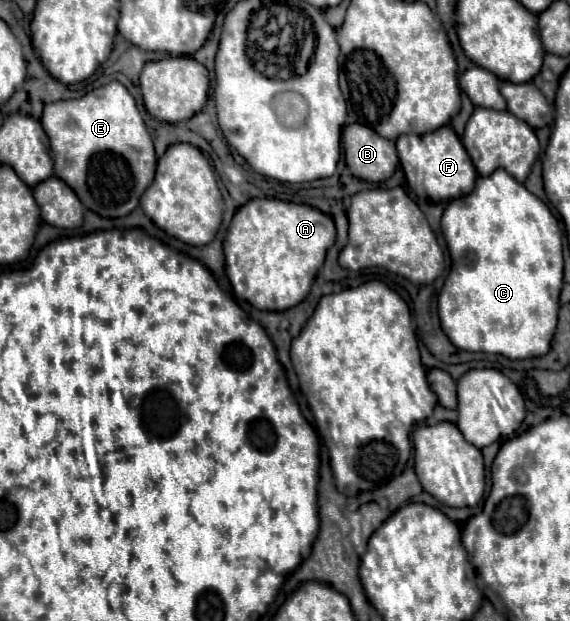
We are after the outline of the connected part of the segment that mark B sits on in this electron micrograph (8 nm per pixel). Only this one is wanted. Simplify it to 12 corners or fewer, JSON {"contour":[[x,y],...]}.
{"contour":[[362,123],[344,127],[348,169],[384,181],[398,165],[394,141]]}

